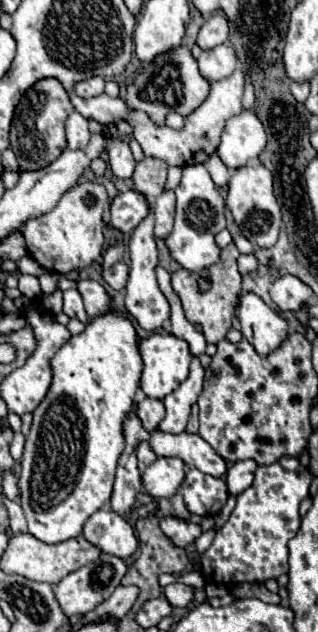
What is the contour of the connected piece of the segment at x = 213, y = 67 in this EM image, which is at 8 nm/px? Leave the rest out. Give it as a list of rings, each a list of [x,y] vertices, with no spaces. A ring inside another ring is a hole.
[[[221,43],[199,57],[199,71],[207,81],[219,81],[229,77],[237,69],[237,57],[229,43]]]

